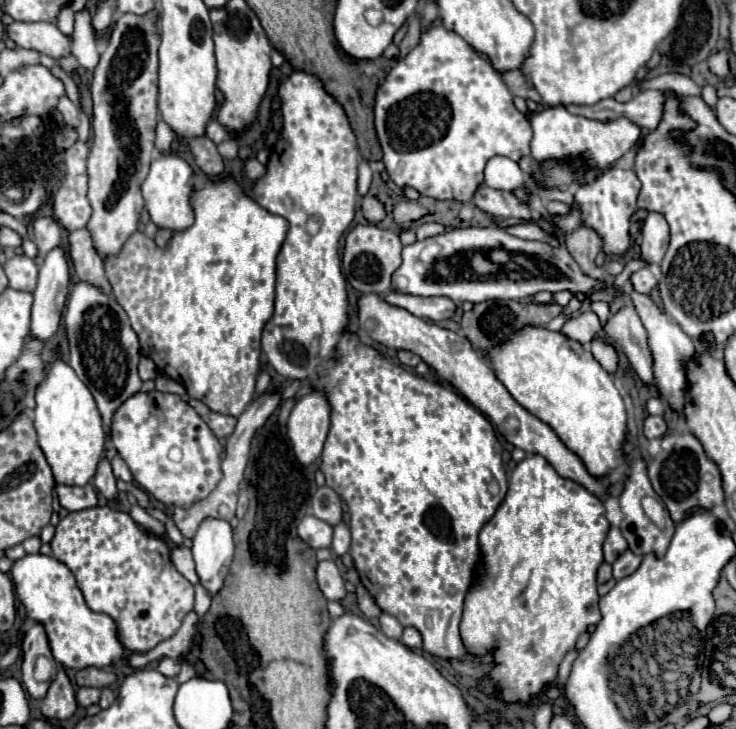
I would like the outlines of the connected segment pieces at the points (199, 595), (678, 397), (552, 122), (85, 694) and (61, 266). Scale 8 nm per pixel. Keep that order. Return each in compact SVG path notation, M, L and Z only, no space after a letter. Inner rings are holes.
M197 584L195 586L195 608L193 610L197 612L199 618L203 618L203 614L209 610L209 604L211 604L211 598L209 598L207 590L201 584Z
M633 290L629 292L629 298L635 304L643 320L643 326L647 328L649 334L649 348L653 356L653 384L659 390L661 400L667 402L671 410L681 412L685 406L685 388L689 388L689 378L685 376L685 360L697 360L695 342L679 328L679 324L675 324L661 308L657 308L649 296Z
M514 97L514 104L520 112L529 118L529 124L533 128L531 154L537 162L541 162L545 158L575 158L575 156L583 154L589 166L607 168L607 166L615 164L641 138L639 126L629 122L627 118L617 118L611 122L599 122L599 120L573 116L563 106L530 112L526 100L520 97Z
M79 688L77 690L77 702L87 708L87 706L99 702L99 694L101 694L99 688Z
M61 246L53 248L47 256L43 266L39 268L37 288L33 292L35 302L31 310L31 334L49 340L61 320L61 310L67 300L69 292L69 264L67 254Z

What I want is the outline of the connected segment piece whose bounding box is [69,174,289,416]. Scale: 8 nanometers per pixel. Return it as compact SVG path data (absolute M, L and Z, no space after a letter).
M231 174L211 178L201 188L195 188L193 212L193 226L175 232L167 248L159 248L151 238L135 232L121 254L107 258L103 268L103 260L91 246L91 238L85 236L85 242L69 242L69 256L81 282L93 284L105 294L111 294L111 282L115 300L127 312L141 340L143 354L153 358L159 372L181 382L191 398L205 402L211 410L239 416L253 400L261 356L261 332L273 314L277 252L289 226L285 218L271 214L247 196Z

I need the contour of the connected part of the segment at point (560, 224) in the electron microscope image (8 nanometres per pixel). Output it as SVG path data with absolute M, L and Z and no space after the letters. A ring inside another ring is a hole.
M621 168L607 170L597 180L587 182L585 186L577 188L575 198L579 202L579 208L573 208L573 212L567 216L553 218L551 222L557 228L561 228L563 234L569 234L577 226L581 226L581 222L585 222L585 224L593 226L597 230L597 234L603 238L603 252L605 254L623 254L631 244L629 218L637 210L639 190L641 190L641 182L633 170L621 170Z

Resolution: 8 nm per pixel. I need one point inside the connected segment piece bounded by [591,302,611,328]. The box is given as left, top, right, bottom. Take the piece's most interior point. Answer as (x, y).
(601, 309)

